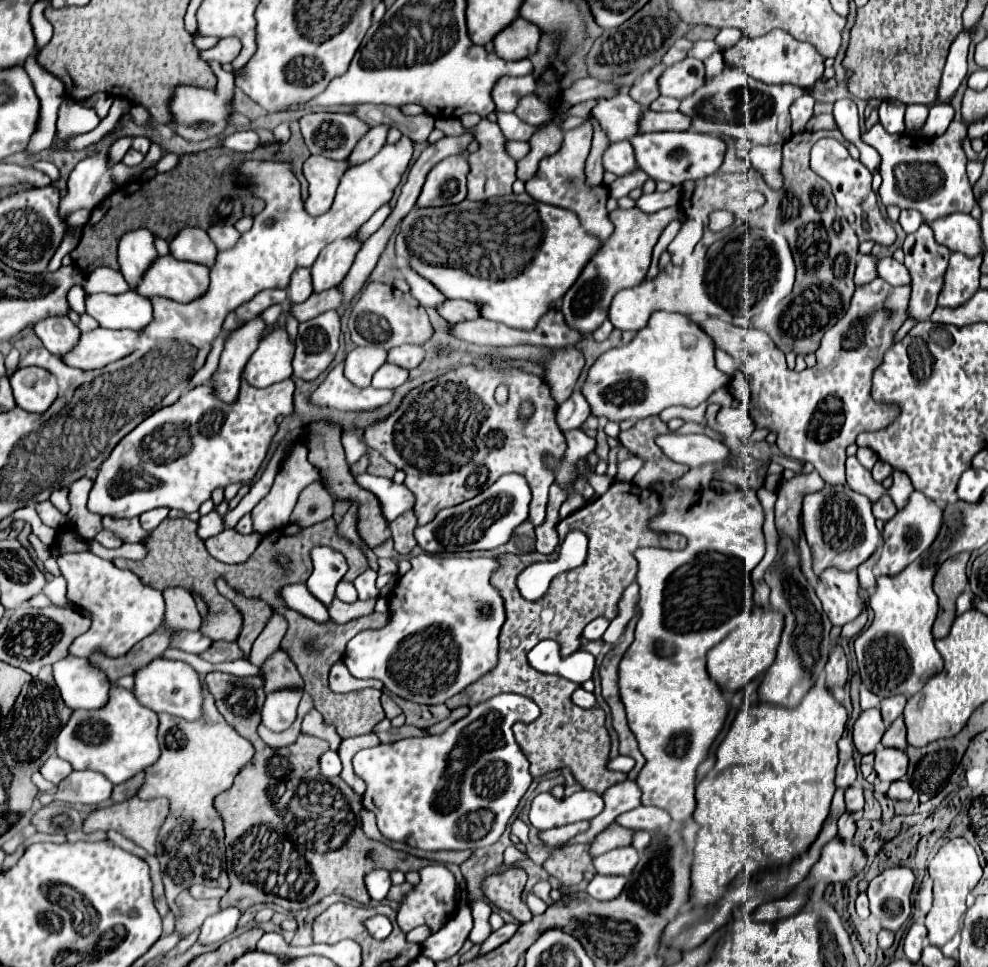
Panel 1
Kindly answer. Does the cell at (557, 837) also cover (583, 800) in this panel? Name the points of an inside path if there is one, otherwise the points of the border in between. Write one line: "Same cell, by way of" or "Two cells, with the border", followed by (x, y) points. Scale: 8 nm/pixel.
Two cells, with the border (540, 832), (547, 831), (548, 829), (555, 829), (556, 827), (563, 827), (564, 825), (569, 825), (572, 823), (577, 823), (578, 821), (590, 820)

